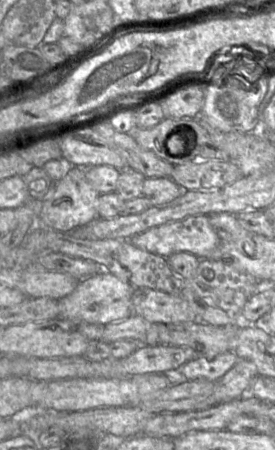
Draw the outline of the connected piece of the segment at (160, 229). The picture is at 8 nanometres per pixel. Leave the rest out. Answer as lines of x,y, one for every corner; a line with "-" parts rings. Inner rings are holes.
208,215
191,216
151,228
130,241
142,250
165,258
187,252
199,259
208,259
222,242
210,225

